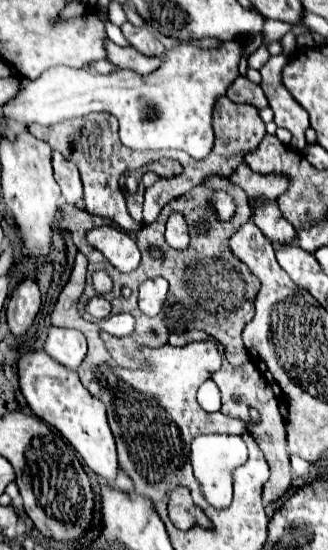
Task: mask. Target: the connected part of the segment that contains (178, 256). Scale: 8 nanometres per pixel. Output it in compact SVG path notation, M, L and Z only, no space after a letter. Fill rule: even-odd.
M234 185L232 195L234 195L234 201L236 201L236 213L234 213L234 217L230 221L220 221L220 219L214 217L210 221L210 235L208 235L208 239L206 237L198 237L192 231L190 245L188 245L186 251L172 249L165 240L162 228L164 228L169 215L174 212L174 207L170 204L166 205L157 218L159 222L156 223L158 233L154 233L154 225L144 226L141 230L140 248L141 255L147 256L145 254L147 253L147 247L158 247L163 251L163 257L168 261L164 261L164 265L162 265L160 261L154 261L153 257L148 254L148 258L150 259L142 259L140 261L140 267L136 271L132 271L132 273L120 273L120 271L116 271L110 265L110 261L106 261L106 257L100 251L96 251L86 241L86 231L94 229L94 221L104 221L104 219L102 217L96 217L96 215L90 215L86 209L80 209L78 205L70 205L64 199L60 199L60 217L62 217L62 223L60 225L70 233L74 245L78 247L78 251L82 251L88 257L86 287L79 300L78 308L80 310L84 309L86 301L96 295L95 289L92 287L92 273L98 271L98 269L104 269L104 271L108 271L108 275L114 281L114 289L110 293L104 293L104 297L112 303L112 313L132 313L136 317L136 331L132 335L128 335L126 339L124 337L112 339L112 335L106 332L100 333L106 349L108 349L108 352L120 367L136 369L135 366L137 367L139 364L137 358L142 347L148 347L148 349L162 347L168 341L168 335L174 329L172 319L184 319L184 321L186 319L194 319L194 327L196 329L206 331L208 335L212 335L216 341L220 341L226 347L226 359L230 363L240 363L240 361L244 361L244 357L248 357L248 351L244 349L244 343L242 343L240 333L242 333L244 325L254 317L254 297L256 297L256 293L260 289L260 281L250 273L250 269L244 263L238 261L238 257L234 253L230 253L232 251L230 245L228 245L230 237L236 233L236 229L240 225L244 225L250 219L250 205L248 205L248 199L244 197L244 191ZM159 233L163 235L155 236L157 234L160 235ZM156 275L162 275L170 283L170 291L168 291L168 299L166 299L162 311L160 311L160 315L158 317L146 317L138 309L138 305L136 305L138 287L140 287L142 281L146 281L150 277L156 277ZM124 285L128 285L132 289L132 297L130 299L116 297L118 291L120 291L120 287L124 287ZM156 319L160 319L160 321L156 321Z

